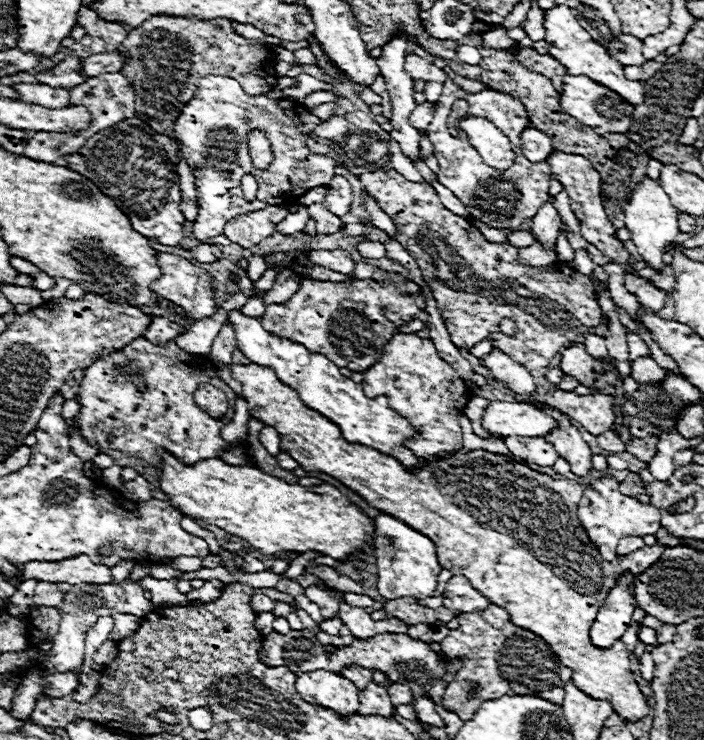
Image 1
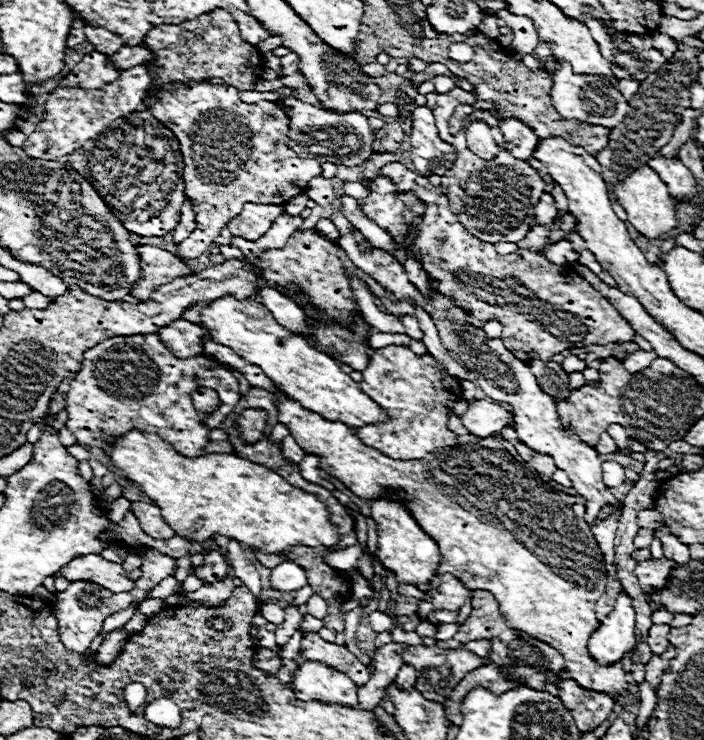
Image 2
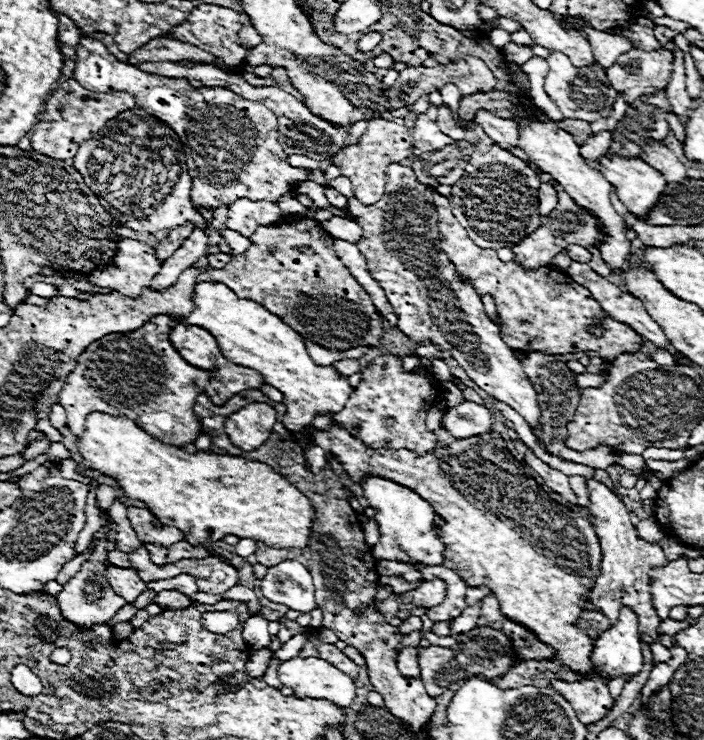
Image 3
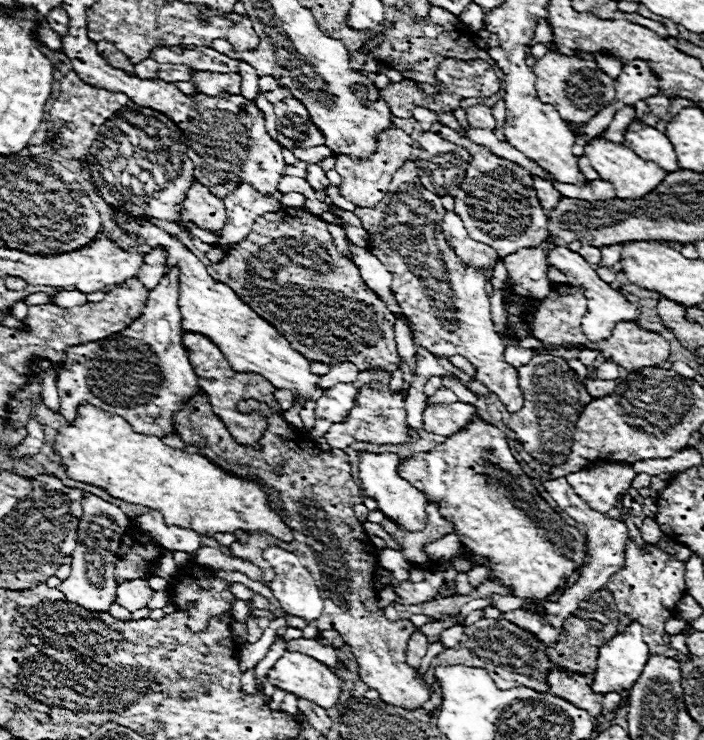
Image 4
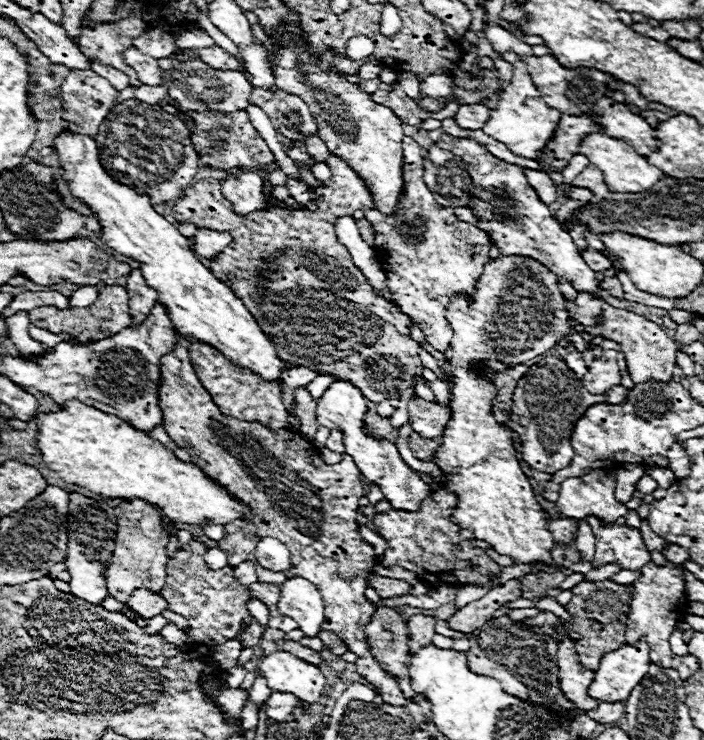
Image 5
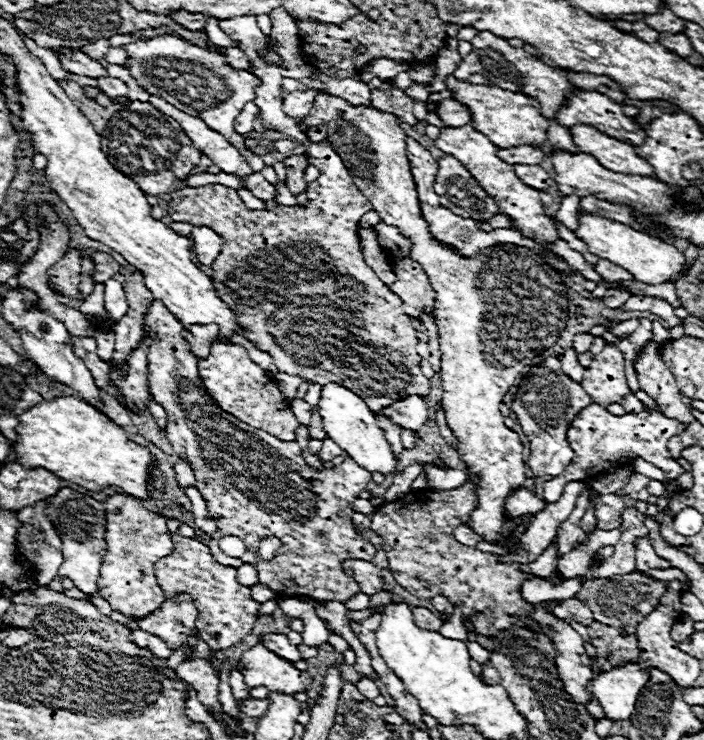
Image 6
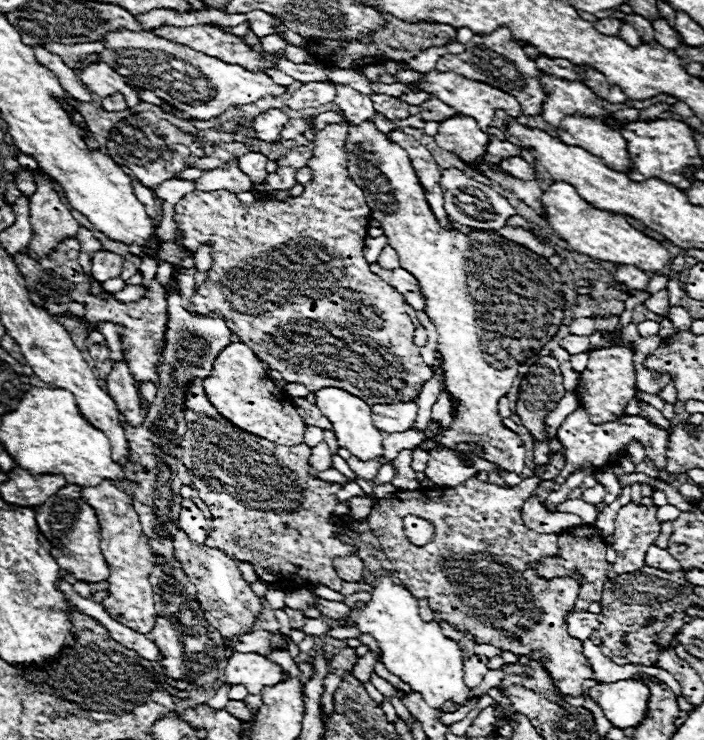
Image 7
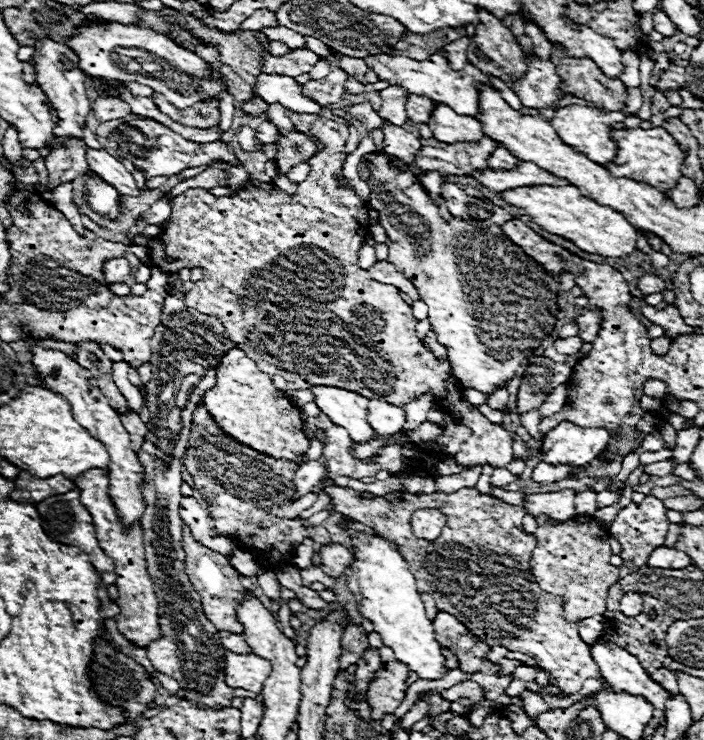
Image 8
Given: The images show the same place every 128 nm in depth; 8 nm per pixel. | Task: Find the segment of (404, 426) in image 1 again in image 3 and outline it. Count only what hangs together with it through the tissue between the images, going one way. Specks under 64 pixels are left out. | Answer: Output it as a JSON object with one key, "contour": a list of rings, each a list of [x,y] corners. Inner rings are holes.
{"contour":[[[200,282],[194,292],[194,312],[186,316],[188,324],[198,324],[206,328],[220,346],[220,352],[234,364],[242,364],[262,374],[262,378],[284,394],[284,404],[288,408],[282,424],[290,432],[300,432],[318,412],[330,416],[338,414],[350,394],[354,392],[346,376],[340,376],[334,366],[318,366],[306,352],[302,336],[286,326],[278,316],[266,312],[260,304],[252,300],[238,298],[224,284]]]}

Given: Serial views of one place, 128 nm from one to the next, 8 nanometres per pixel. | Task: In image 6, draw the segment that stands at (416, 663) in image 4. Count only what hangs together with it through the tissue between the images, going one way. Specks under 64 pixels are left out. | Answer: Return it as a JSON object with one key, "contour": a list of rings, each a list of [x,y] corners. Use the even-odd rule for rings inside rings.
{"contour":[[[414,608],[414,620],[420,628],[438,630],[442,626],[442,620],[438,616],[434,616],[428,608]]]}

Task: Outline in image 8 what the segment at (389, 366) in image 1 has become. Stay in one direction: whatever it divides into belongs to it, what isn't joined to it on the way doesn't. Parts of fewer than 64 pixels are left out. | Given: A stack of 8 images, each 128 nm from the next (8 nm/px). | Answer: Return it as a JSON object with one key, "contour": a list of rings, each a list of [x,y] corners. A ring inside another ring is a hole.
{"contour":[[[308,460],[306,464],[302,464],[294,476],[294,484],[298,490],[298,496],[304,496],[306,492],[312,492],[312,488],[324,478],[324,466],[320,464],[320,460]]]}

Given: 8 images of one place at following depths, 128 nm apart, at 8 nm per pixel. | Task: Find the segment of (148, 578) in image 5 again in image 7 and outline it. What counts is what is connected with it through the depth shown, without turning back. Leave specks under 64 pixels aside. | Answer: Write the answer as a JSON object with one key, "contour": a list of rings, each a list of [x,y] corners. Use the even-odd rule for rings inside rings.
{"contour":[[[104,480],[98,486],[82,488],[82,498],[96,510],[100,522],[100,548],[102,556],[106,556],[106,564],[110,564],[108,582],[108,598],[102,600],[102,606],[110,614],[112,620],[140,632],[148,634],[156,620],[154,608],[154,592],[150,584],[150,572],[154,568],[154,552],[150,550],[150,538],[142,532],[138,514],[132,506],[132,498],[118,490],[110,480]]]}

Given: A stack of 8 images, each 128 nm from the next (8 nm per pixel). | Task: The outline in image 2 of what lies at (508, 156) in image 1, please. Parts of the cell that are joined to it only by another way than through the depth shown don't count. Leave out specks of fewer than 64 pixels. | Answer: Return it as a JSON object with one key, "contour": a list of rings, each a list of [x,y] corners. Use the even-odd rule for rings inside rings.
{"contour":[[[474,120],[466,124],[466,140],[468,140],[468,150],[484,160],[494,160],[500,152],[496,140],[490,134],[490,126],[484,120]]]}

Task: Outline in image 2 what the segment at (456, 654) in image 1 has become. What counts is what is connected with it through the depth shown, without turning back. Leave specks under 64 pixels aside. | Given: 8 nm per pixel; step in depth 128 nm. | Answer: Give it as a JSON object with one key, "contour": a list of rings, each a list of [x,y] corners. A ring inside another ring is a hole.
{"contour":[[[478,590],[474,592],[474,608],[468,616],[468,620],[460,626],[458,634],[450,640],[436,640],[440,648],[460,648],[462,644],[470,642],[470,640],[490,640],[490,656],[486,656],[486,664],[494,664],[494,666],[532,666],[538,668],[542,672],[556,672],[560,674],[564,668],[564,658],[560,656],[558,650],[550,648],[548,644],[542,644],[540,640],[530,638],[524,632],[518,632],[514,628],[506,626],[506,620],[502,618],[500,610],[498,610],[498,602],[494,600],[494,596],[486,590]]]}

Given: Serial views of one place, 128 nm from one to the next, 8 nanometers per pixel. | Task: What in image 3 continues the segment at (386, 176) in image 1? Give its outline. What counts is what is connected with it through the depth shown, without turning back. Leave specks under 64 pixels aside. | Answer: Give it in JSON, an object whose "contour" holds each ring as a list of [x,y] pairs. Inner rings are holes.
{"contour":[[[426,186],[434,192],[434,206],[438,210],[438,242],[440,250],[452,260],[456,272],[470,280],[472,288],[478,296],[490,294],[496,302],[498,314],[502,318],[502,340],[514,350],[522,354],[544,352],[544,354],[574,354],[594,350],[600,352],[606,360],[614,360],[618,354],[634,354],[642,346],[642,336],[636,334],[630,326],[612,320],[600,308],[600,304],[592,298],[592,294],[582,288],[578,282],[570,280],[566,272],[560,272],[552,266],[542,266],[538,270],[526,270],[516,260],[502,262],[496,256],[496,250],[478,248],[466,234],[466,230],[458,224],[458,220],[450,212],[450,200],[440,196],[434,188]],[[592,324],[602,326],[602,336],[594,338],[588,328]]]}

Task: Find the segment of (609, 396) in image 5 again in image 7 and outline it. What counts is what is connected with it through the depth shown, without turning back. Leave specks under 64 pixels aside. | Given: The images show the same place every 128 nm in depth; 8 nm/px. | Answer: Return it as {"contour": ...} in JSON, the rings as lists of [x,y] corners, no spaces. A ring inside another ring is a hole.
{"contour":[[[640,402],[640,416],[654,420],[654,422],[656,422],[658,426],[662,426],[662,428],[670,428],[670,422],[668,422],[654,406],[650,406],[650,404],[646,404],[646,402]]]}

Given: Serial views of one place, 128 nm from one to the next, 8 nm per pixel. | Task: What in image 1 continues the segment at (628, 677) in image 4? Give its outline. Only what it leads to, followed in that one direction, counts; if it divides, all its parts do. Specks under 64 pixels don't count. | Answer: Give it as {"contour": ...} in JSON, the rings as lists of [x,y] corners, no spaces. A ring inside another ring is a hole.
{"contour":[[[618,580],[612,590],[606,594],[604,606],[600,608],[594,624],[590,626],[590,640],[598,648],[610,648],[614,640],[622,638],[624,630],[632,622],[634,596],[630,588]]]}

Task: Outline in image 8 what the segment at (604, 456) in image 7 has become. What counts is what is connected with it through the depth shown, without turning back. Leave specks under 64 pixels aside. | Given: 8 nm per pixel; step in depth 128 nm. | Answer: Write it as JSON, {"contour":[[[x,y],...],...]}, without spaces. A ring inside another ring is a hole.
{"contour":[[[562,422],[548,432],[540,448],[540,456],[552,464],[560,462],[574,468],[604,452],[608,440],[610,432],[606,428],[582,428],[570,422]]]}

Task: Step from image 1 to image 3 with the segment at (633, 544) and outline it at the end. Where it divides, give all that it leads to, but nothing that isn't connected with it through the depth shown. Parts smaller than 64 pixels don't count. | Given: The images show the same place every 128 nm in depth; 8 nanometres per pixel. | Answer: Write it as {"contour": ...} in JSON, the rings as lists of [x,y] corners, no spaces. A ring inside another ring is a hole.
{"contour":[[[650,518],[640,520],[636,524],[636,532],[638,532],[638,536],[642,540],[650,540],[650,542],[658,542],[660,538],[664,538],[664,532],[660,530],[660,526],[654,520],[650,520]]]}

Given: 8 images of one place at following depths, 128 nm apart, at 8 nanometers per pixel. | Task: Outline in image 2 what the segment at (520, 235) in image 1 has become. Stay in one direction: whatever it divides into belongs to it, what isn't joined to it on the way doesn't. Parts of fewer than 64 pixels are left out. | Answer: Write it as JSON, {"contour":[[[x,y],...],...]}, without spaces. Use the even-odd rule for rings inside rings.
{"contour":[[[572,214],[562,218],[562,226],[558,226],[558,222],[550,224],[550,226],[534,226],[518,244],[518,248],[526,248],[532,252],[538,252],[544,244],[552,244],[558,240],[564,240],[568,236],[568,232],[576,228],[576,220],[572,218]]]}

